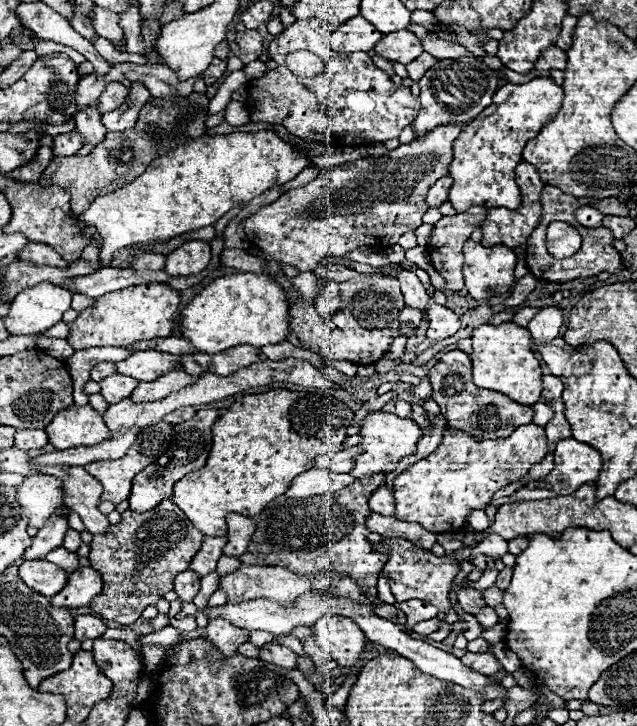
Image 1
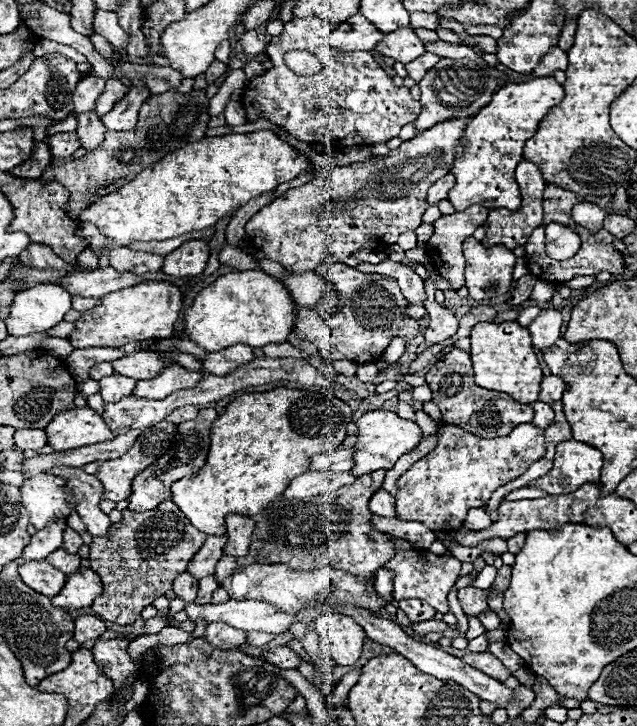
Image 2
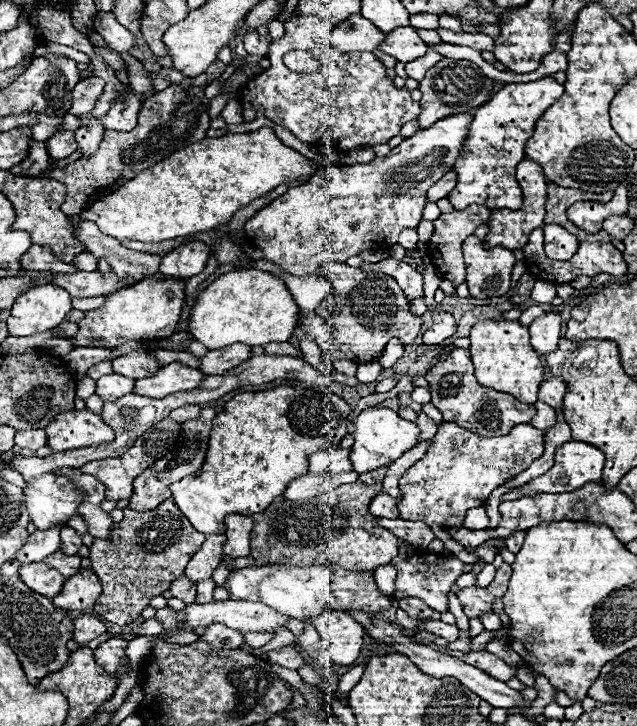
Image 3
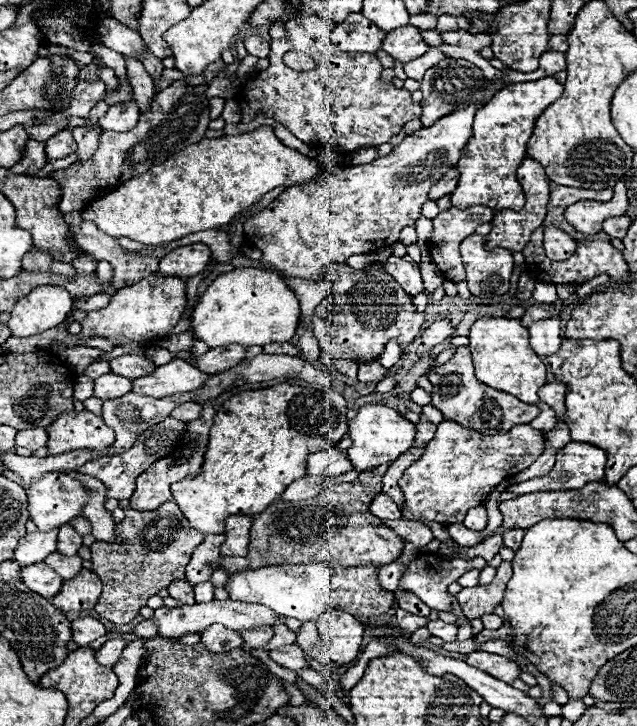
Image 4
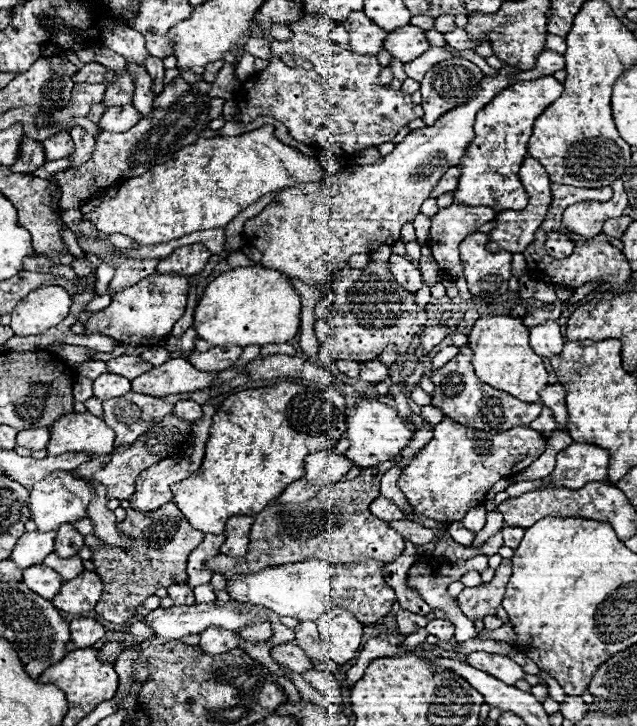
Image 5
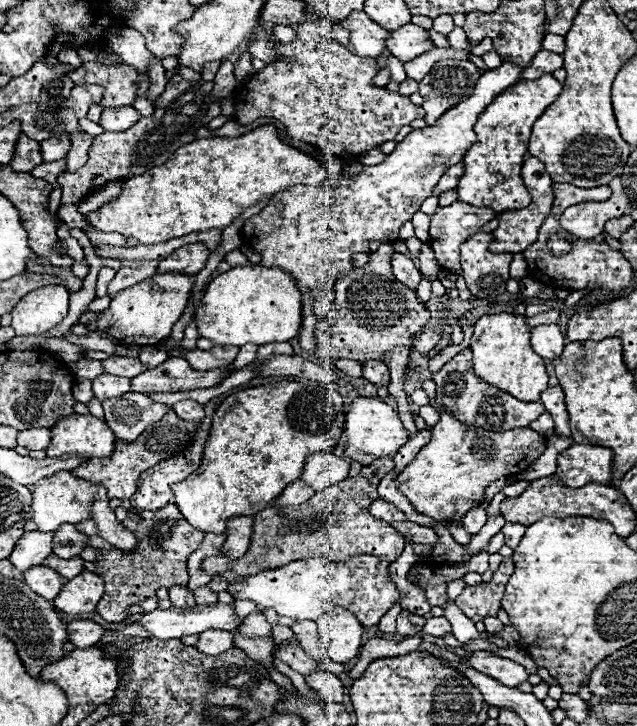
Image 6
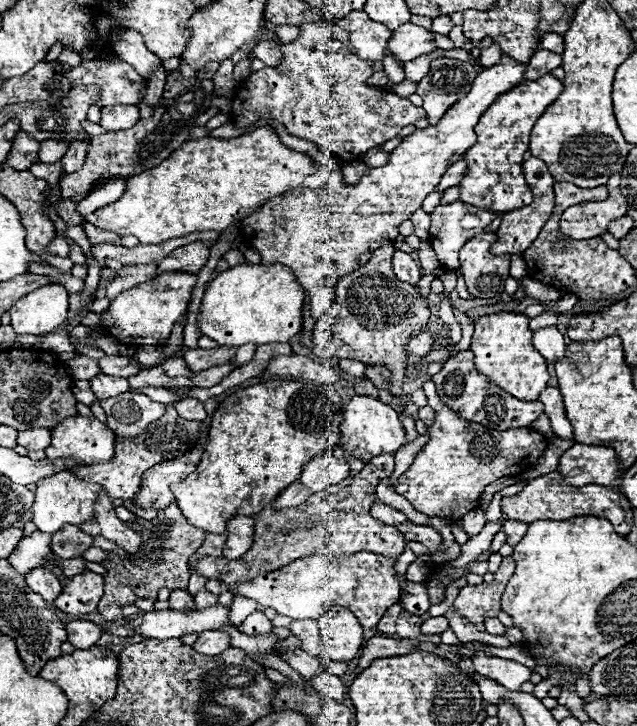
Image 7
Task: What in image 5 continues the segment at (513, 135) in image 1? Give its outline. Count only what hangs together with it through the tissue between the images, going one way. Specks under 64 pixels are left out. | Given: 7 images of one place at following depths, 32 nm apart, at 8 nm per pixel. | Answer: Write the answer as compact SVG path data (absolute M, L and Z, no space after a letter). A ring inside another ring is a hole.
M538 78L534 82L516 82L506 90L496 94L490 104L482 108L476 116L474 142L466 148L466 154L460 160L462 176L458 188L454 190L456 204L468 206L490 206L492 210L520 210L528 204L528 194L518 178L518 170L524 162L528 138L536 118L558 100L562 94L562 84L550 78Z

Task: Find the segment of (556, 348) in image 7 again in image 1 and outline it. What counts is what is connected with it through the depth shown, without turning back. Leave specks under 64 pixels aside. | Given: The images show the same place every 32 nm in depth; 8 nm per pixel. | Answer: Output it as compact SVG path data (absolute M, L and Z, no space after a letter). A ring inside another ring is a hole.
M556 306L540 308L540 312L530 320L528 330L536 344L550 344L554 338L558 338L562 326L562 312Z

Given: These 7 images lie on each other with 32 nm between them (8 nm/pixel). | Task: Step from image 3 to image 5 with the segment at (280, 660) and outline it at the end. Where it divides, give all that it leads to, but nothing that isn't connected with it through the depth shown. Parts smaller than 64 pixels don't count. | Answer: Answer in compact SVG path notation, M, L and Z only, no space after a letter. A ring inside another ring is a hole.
M280 644L276 648L272 648L272 658L284 666L288 666L290 670L294 672L308 672L308 670L314 670L314 664L310 658L306 658L304 650L300 650L296 644Z

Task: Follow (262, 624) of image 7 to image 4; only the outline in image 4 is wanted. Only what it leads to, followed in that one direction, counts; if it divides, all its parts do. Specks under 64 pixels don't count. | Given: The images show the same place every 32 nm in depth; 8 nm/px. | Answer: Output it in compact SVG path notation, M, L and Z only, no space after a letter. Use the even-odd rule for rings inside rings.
M262 626L262 630L244 630L244 632L240 632L240 634L242 634L242 640L244 640L250 648L264 646L264 644L268 644L268 640L274 636L272 630L266 630L266 626Z

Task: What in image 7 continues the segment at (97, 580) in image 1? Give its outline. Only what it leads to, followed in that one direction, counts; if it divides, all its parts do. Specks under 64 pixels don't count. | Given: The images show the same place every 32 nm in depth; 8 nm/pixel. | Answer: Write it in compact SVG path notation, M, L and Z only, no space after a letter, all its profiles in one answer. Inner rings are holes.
M82 572L70 578L62 594L54 600L54 606L68 614L90 614L98 610L98 602L104 594L104 578L96 572Z

